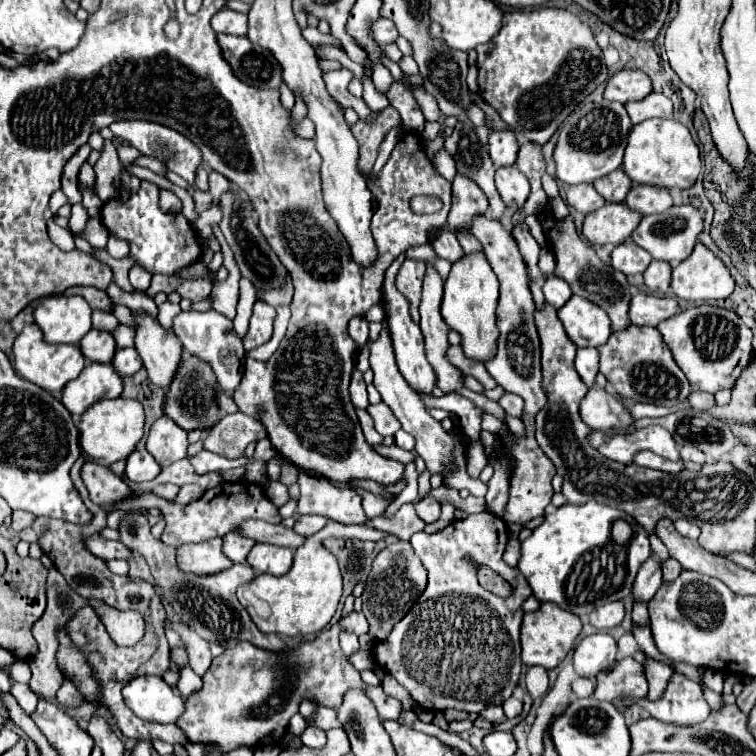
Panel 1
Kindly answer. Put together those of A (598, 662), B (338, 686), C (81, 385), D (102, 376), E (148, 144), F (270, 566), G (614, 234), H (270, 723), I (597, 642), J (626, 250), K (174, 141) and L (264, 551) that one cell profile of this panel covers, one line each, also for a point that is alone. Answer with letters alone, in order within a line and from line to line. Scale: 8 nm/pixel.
A I
B H
C D
E K
F L
G
J

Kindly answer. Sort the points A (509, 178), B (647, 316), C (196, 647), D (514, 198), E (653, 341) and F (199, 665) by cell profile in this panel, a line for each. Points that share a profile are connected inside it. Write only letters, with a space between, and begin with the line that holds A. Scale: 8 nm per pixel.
A D
B
C F
E

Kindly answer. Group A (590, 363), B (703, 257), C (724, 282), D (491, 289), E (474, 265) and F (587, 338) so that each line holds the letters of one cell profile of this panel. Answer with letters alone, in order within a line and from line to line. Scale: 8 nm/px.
A
B C
D E
F

